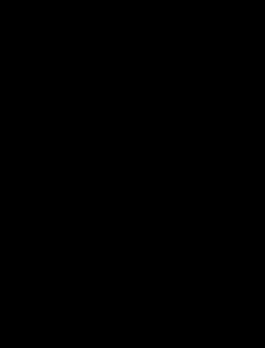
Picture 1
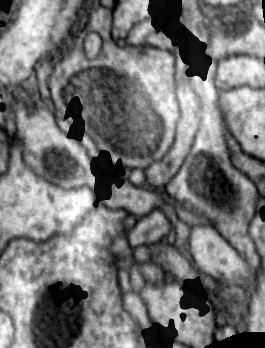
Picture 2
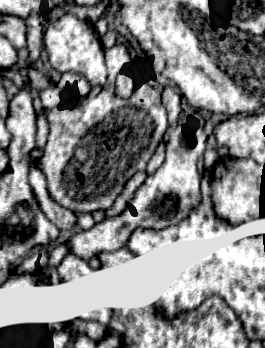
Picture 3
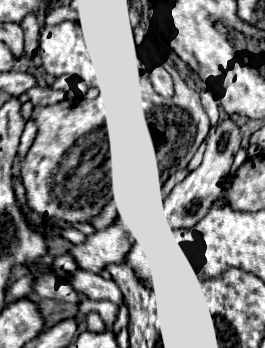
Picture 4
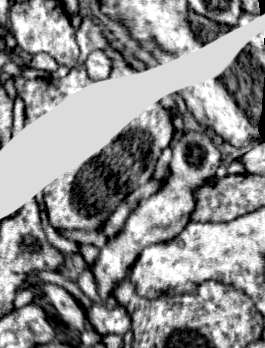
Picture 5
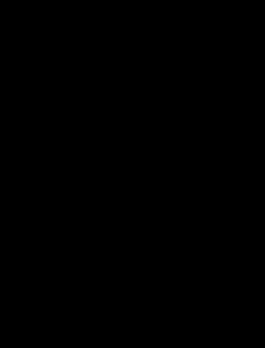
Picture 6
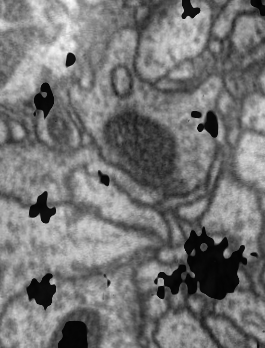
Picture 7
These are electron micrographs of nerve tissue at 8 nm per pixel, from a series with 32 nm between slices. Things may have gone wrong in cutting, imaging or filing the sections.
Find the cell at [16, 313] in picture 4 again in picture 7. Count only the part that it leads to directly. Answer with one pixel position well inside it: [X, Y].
[254, 317]

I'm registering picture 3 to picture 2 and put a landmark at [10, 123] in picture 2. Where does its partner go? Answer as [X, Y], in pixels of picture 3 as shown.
[210, 156]

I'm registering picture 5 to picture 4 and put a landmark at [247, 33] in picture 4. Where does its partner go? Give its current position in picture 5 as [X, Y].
[201, 20]

